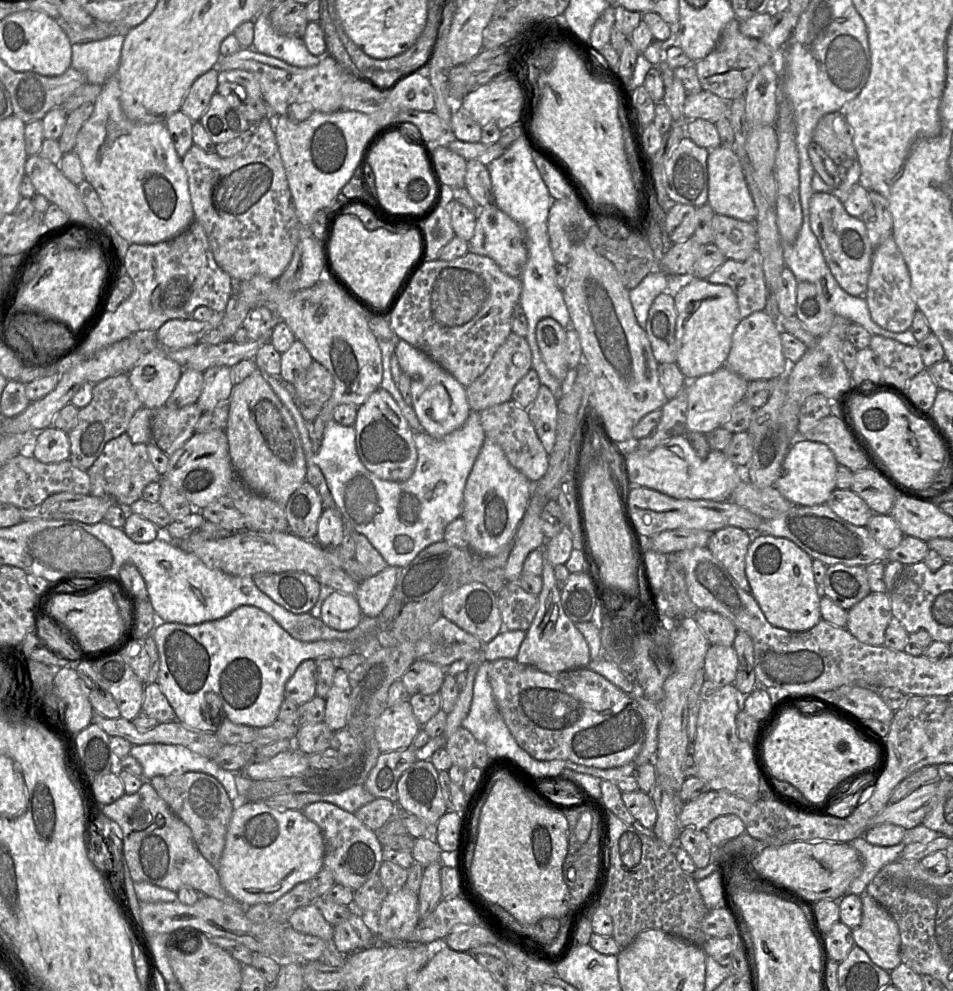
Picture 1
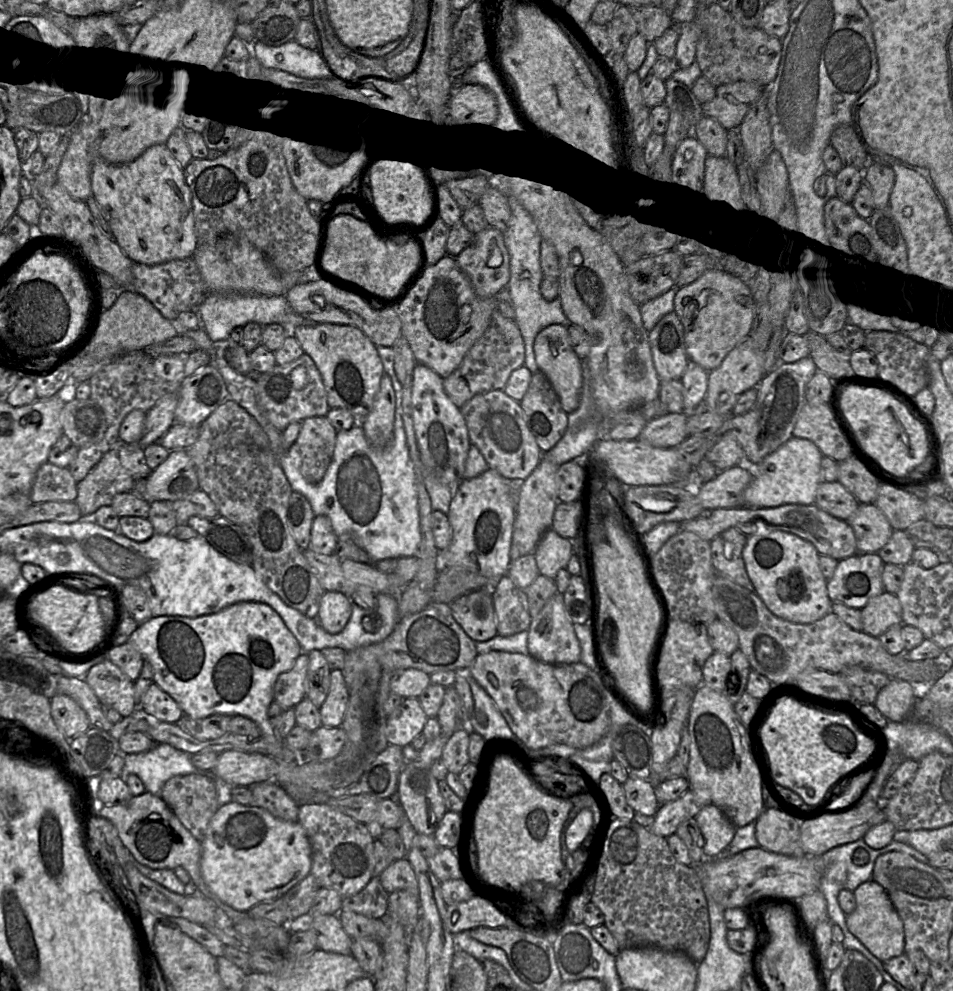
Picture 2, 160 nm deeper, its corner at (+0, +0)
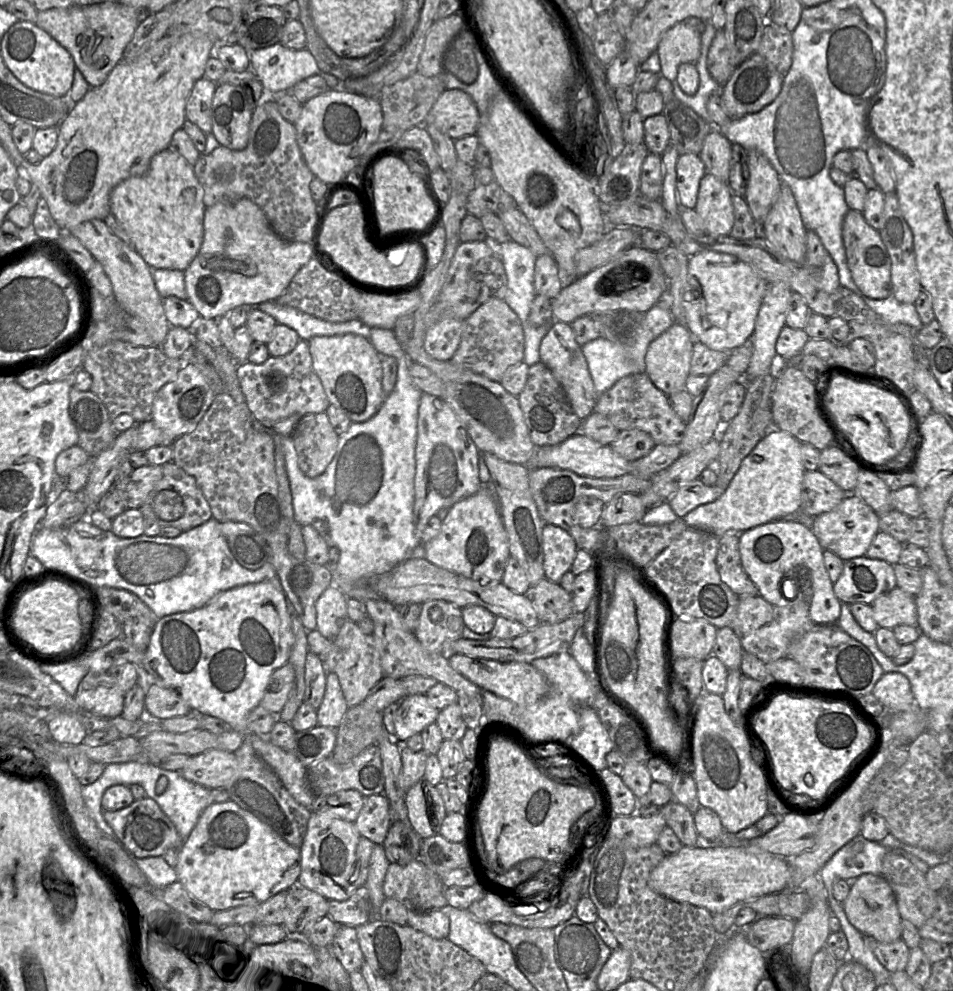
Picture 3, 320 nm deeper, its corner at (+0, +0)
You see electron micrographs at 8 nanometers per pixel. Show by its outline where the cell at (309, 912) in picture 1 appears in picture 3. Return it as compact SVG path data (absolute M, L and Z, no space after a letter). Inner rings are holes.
M340 925L331 945L333 955L348 973L360 971L365 962L355 927Z

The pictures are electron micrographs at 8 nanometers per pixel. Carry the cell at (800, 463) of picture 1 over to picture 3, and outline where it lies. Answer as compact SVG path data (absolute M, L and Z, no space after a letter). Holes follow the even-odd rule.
M772 428L743 459L724 493L715 501L700 505L682 519L691 529L721 537L780 518L798 518L801 489L805 473L801 442L791 433Z

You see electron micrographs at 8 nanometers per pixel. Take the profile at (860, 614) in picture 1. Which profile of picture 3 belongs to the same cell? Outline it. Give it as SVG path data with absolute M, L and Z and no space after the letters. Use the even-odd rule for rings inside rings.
M897 586L877 597L871 606L879 627L893 629L898 625L917 626L915 596Z

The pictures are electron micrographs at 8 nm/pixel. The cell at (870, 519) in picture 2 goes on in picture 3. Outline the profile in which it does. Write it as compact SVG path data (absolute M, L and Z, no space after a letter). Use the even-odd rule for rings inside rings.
M847 493L836 508L811 519L811 530L824 550L848 561L866 555L872 540L879 532L879 515L856 493Z

